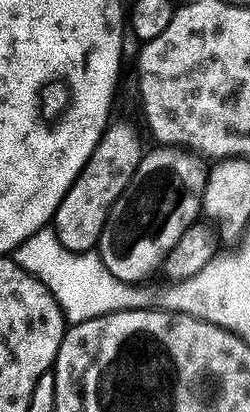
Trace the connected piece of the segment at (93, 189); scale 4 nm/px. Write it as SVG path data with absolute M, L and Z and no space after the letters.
M113 121L104 129L94 152L90 152L90 160L86 160L70 192L66 192L56 209L54 229L62 245L79 254L97 249L110 208L122 196L126 184L130 184L145 153L146 146L140 143L140 134L130 123Z

